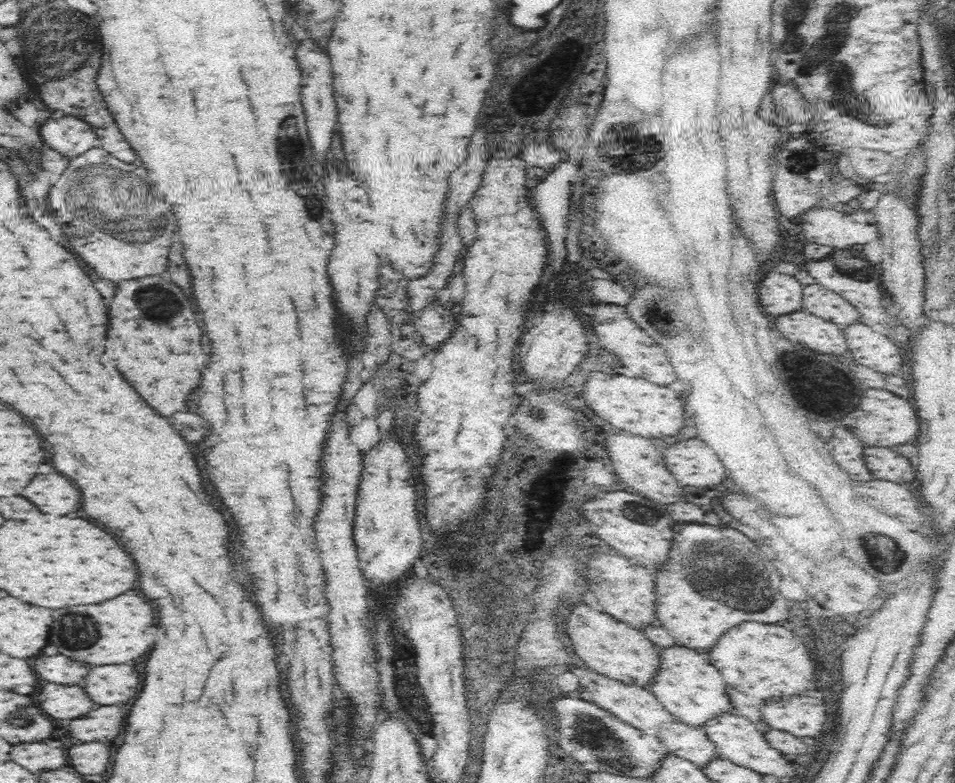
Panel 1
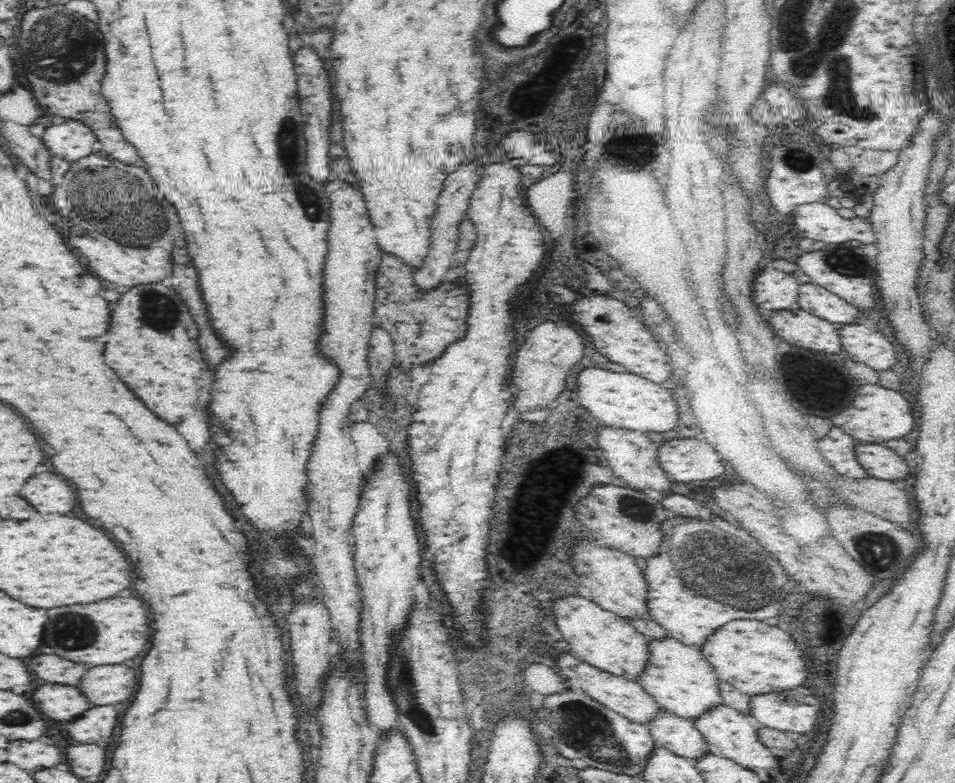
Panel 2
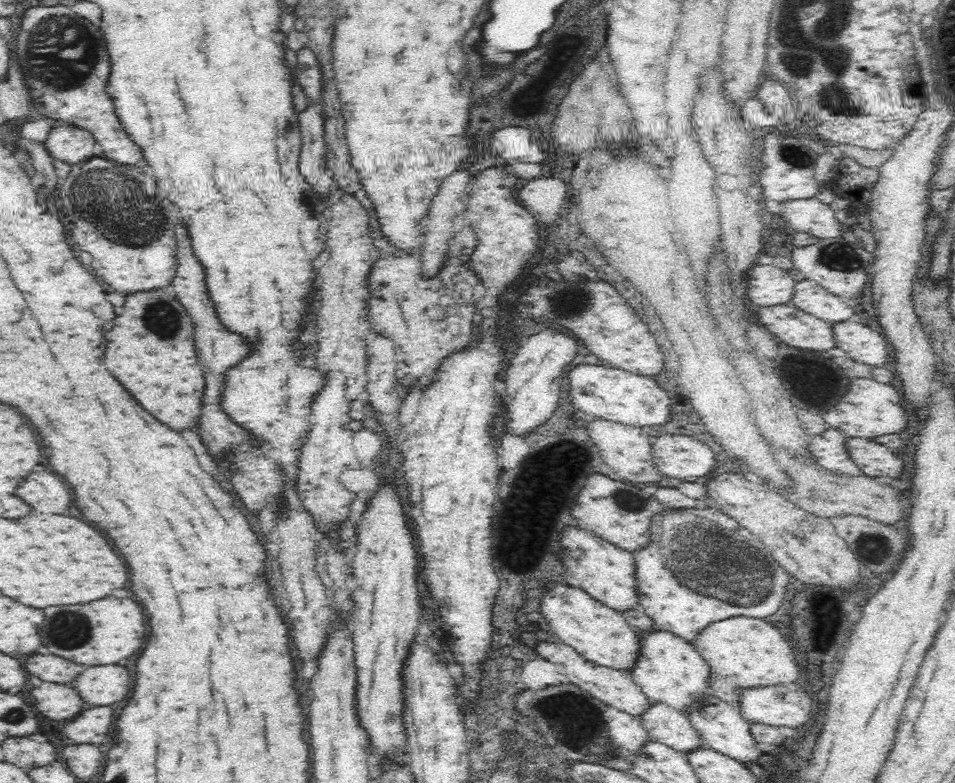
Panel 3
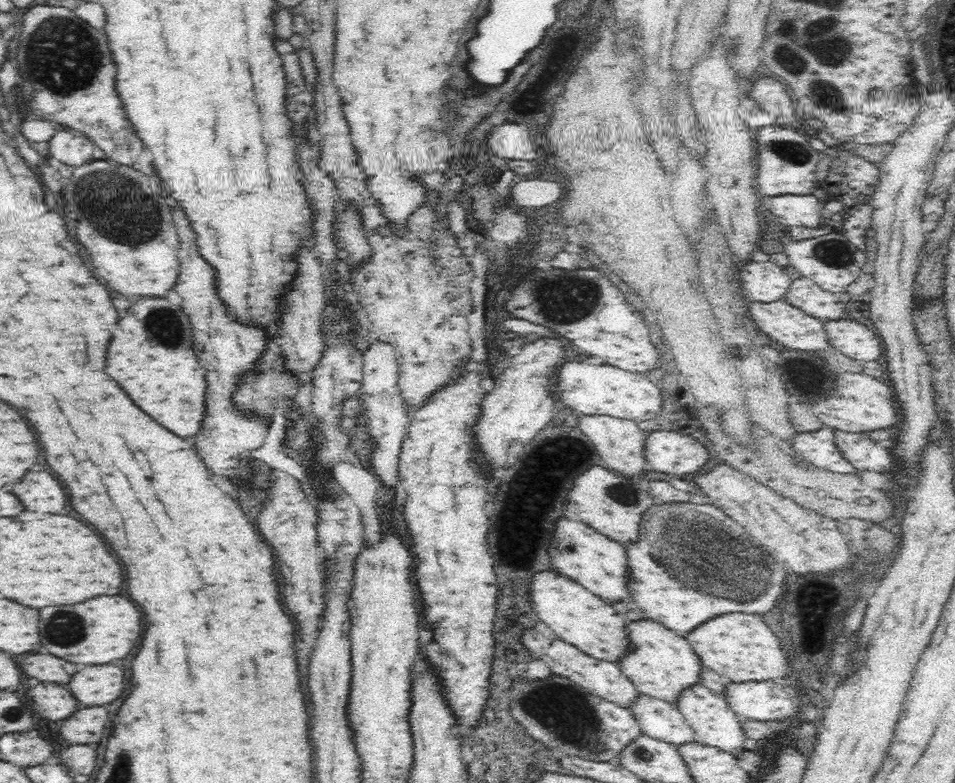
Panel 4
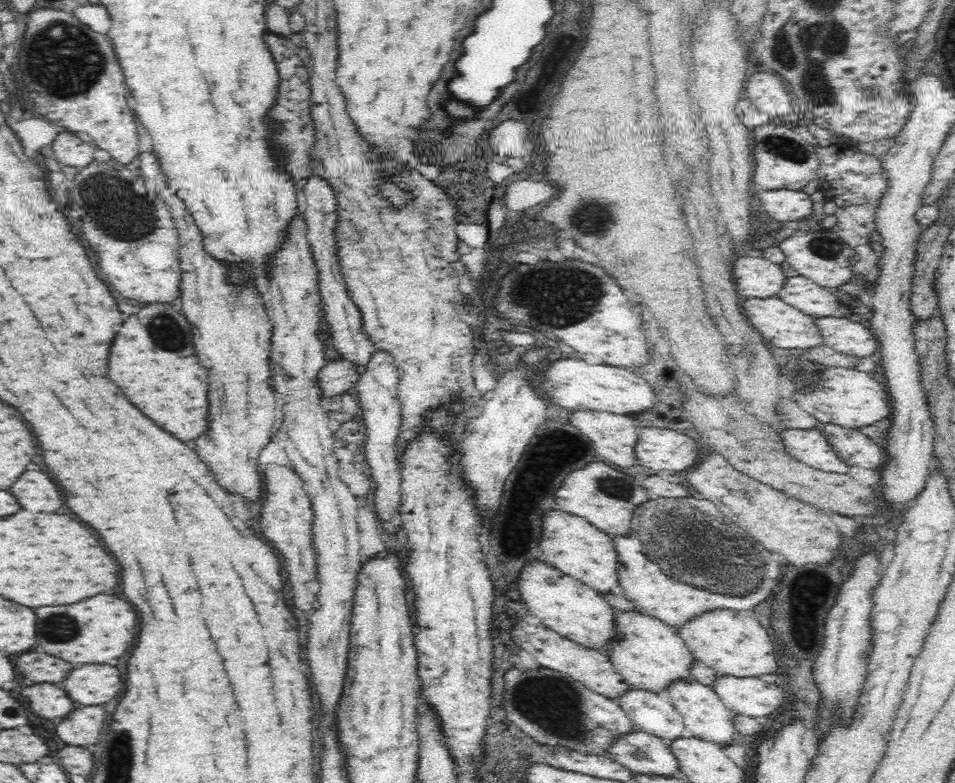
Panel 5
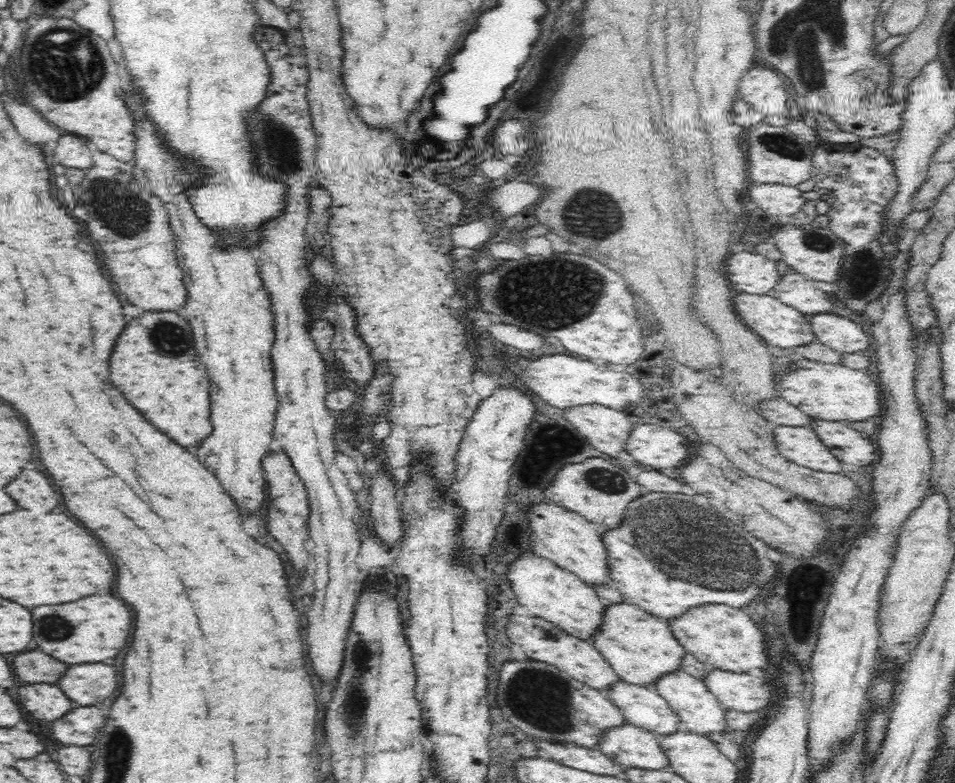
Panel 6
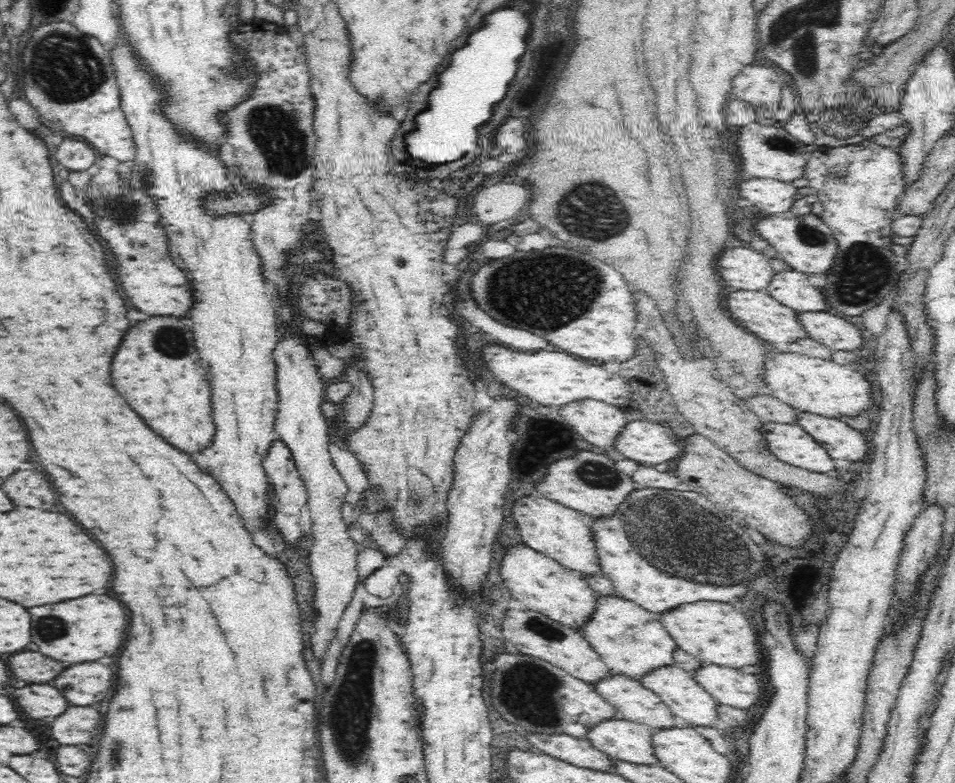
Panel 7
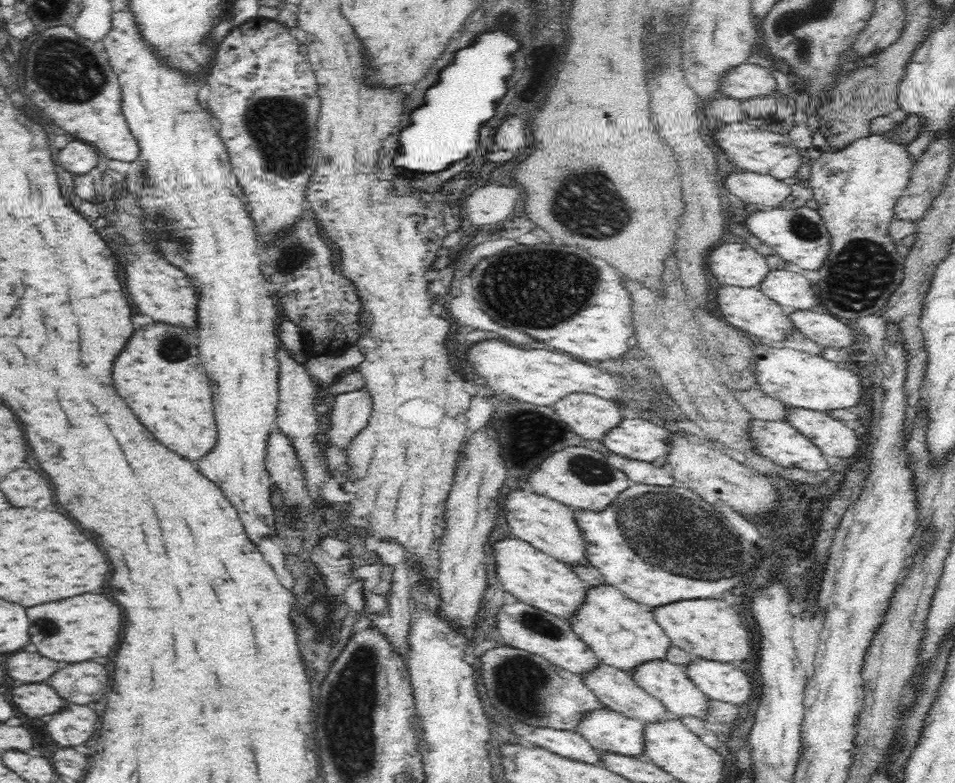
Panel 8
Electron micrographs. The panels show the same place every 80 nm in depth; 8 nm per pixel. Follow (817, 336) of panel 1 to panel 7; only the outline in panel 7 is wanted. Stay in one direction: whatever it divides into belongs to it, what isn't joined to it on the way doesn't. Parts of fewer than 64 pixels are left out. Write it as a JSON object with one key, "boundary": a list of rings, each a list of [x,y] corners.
{"boundary":[[[738,290],[730,292],[725,298],[726,308],[730,316],[755,336],[772,342],[772,344],[794,344],[809,338],[806,327],[800,323],[798,312],[784,306],[778,299],[768,295],[765,291]]]}

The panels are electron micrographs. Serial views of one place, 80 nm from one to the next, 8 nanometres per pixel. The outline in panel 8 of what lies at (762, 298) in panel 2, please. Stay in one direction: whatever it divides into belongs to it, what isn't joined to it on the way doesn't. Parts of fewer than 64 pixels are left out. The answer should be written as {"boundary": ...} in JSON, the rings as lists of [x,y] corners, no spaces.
{"boundary":[[[725,243],[712,252],[708,252],[708,271],[713,275],[714,282],[718,285],[758,289],[765,281],[771,268],[766,256],[758,253],[748,244]]]}

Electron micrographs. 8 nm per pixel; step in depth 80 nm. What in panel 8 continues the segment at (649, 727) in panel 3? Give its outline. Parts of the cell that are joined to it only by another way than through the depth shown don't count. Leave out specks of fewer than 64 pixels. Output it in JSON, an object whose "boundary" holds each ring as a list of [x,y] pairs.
{"boundary":[[[601,663],[598,670],[586,674],[584,677],[586,685],[594,691],[595,695],[614,712],[628,718],[639,719],[645,723],[654,724],[654,722],[666,722],[671,720],[673,715],[662,704],[658,698],[648,694],[643,688],[638,686],[631,673],[622,670],[611,669]]]}

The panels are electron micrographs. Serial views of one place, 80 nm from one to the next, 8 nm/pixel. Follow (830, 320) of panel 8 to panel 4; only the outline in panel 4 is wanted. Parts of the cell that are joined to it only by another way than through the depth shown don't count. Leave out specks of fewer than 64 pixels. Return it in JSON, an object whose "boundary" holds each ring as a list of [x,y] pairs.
{"boundary":[[[852,320],[825,322],[830,346],[850,358],[864,362],[883,362],[884,343],[878,332]]]}

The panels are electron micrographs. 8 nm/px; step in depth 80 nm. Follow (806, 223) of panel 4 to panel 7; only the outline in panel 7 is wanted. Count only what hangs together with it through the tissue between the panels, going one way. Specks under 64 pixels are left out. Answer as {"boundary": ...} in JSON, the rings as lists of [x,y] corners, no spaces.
{"boundary":[[[766,178],[740,182],[738,196],[748,199],[756,208],[766,210],[766,215],[776,215],[792,210],[798,200],[799,188],[790,183]]]}

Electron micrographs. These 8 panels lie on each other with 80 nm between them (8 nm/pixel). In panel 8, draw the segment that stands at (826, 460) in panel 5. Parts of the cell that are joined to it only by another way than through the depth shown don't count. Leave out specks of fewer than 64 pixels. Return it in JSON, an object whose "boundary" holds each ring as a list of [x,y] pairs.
{"boundary":[[[754,420],[750,434],[757,442],[758,453],[784,467],[810,472],[830,468],[822,449],[786,421]]]}

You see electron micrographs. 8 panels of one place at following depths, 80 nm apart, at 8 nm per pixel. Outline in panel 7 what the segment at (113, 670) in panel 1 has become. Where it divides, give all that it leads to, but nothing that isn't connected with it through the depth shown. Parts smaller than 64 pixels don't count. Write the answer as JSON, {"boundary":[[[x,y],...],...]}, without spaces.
{"boundary":[[[100,662],[74,664],[50,684],[56,684],[58,690],[62,690],[62,696],[70,702],[80,702],[76,706],[90,706],[90,702],[102,702],[110,694],[114,686],[114,670]]]}

